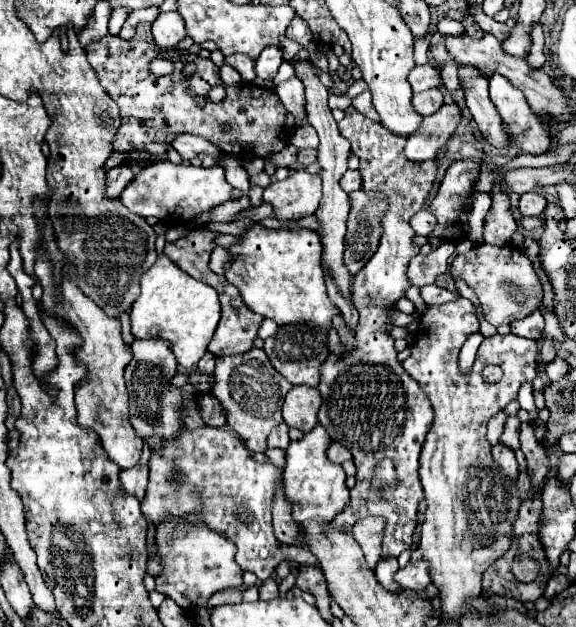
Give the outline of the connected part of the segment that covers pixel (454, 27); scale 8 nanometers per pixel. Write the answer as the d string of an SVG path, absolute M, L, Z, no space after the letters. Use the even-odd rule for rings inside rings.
M442 18L440 22L438 22L438 32L448 32L450 36L454 36L454 34L458 34L458 32L464 32L464 26L458 22L458 20L454 20L454 18Z

